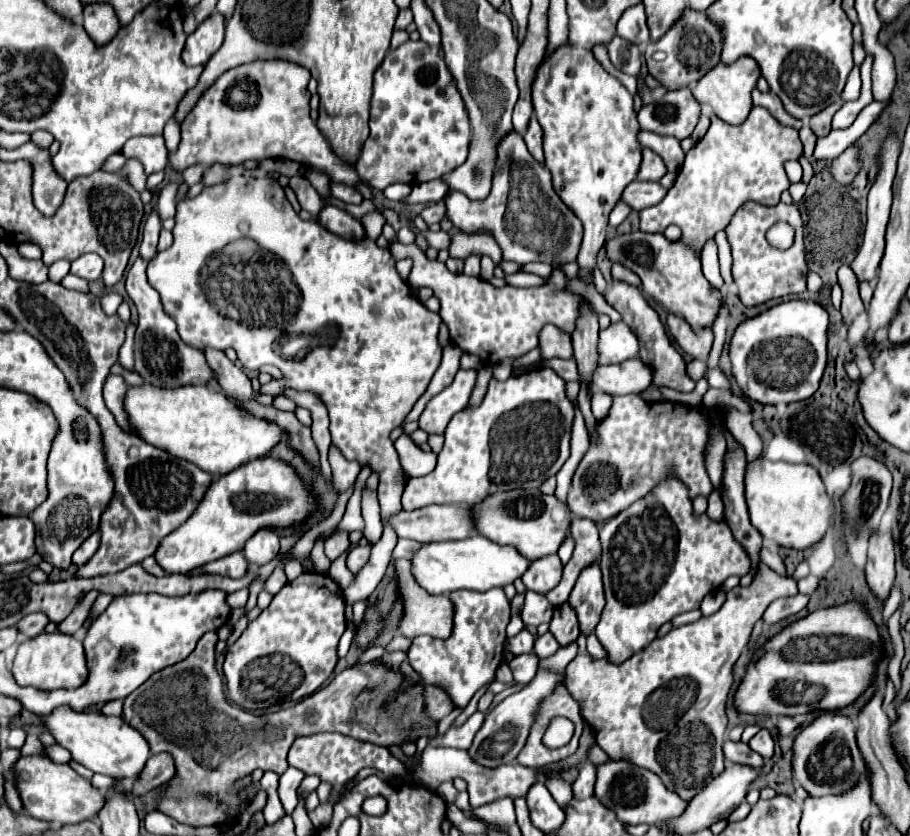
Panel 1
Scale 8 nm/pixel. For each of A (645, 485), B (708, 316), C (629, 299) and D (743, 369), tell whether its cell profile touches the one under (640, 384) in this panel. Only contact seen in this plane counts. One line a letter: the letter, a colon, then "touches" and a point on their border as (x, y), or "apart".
A: touches (625, 394)
B: apart
C: touches (648, 367)
D: apart

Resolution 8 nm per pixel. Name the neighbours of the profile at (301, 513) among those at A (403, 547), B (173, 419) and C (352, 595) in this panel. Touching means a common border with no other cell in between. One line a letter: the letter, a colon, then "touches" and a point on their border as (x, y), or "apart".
A: apart
B: touches (240, 464)
C: apart

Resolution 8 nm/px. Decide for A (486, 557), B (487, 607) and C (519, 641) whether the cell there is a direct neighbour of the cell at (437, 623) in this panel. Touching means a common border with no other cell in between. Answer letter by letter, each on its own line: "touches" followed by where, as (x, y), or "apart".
A: touches (420, 585)
B: touches (452, 625)
C: apart

